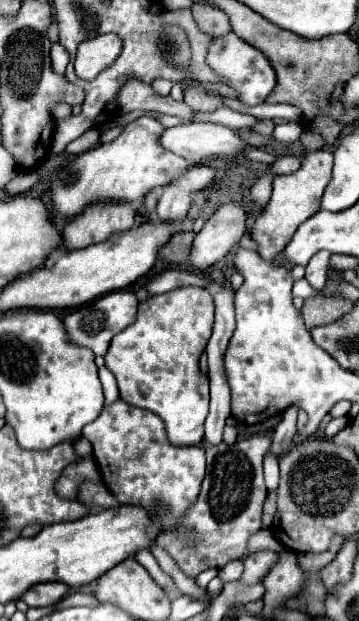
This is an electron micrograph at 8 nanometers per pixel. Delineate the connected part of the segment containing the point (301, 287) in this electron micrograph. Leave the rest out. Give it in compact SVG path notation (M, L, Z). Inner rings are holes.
M299 279L295 285L293 285L293 297L303 297L303 299L307 299L309 295L315 295L317 291L315 289L311 289L311 285L305 281L305 279Z

